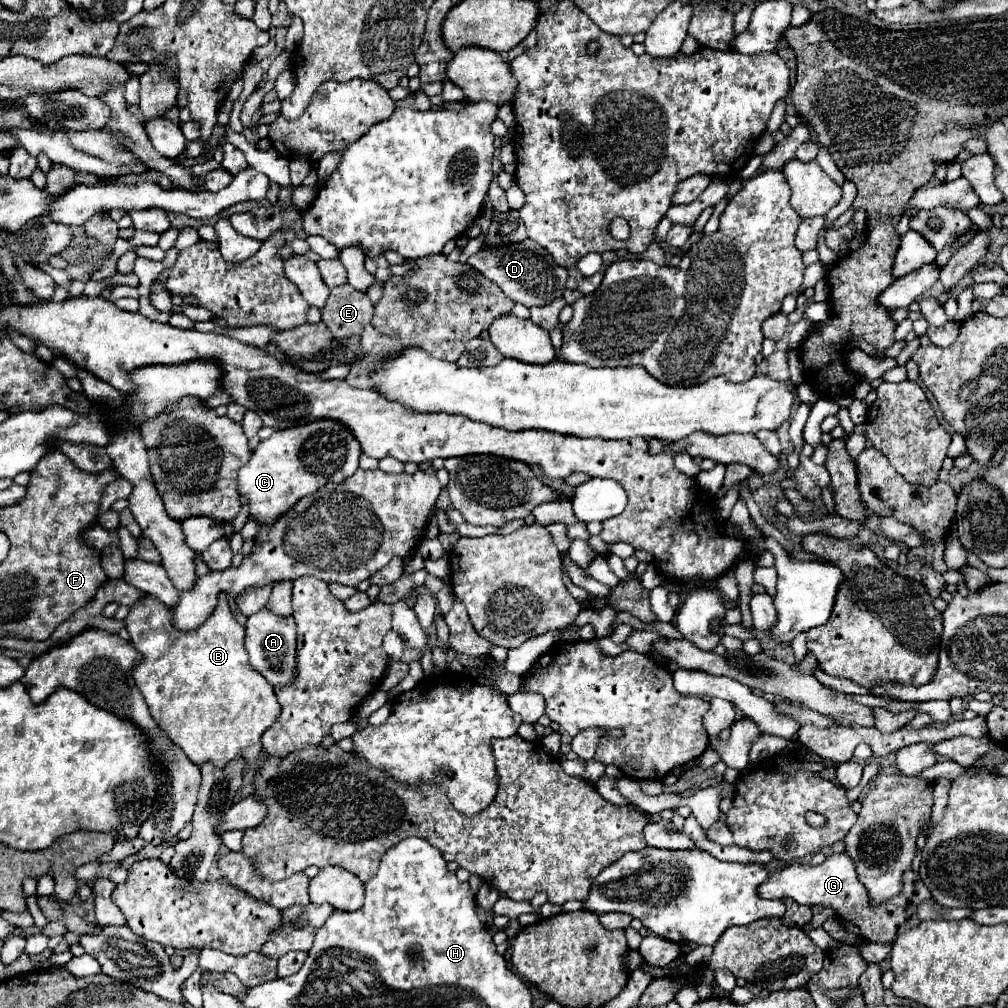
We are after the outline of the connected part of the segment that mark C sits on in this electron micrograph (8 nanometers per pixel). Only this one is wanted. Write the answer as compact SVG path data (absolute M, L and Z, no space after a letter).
M316 420L316 422L304 424L304 426L274 430L270 438L262 440L258 444L258 448L254 450L248 464L244 464L240 468L238 494L246 498L248 512L254 522L274 524L276 516L282 516L284 512L288 512L288 508L292 508L292 504L296 504L300 498L314 494L316 488L324 486L326 482L342 482L346 478L350 478L358 468L360 454L362 454L360 444L352 436L352 432L348 432L348 428L344 428L342 424L336 424L336 420Z

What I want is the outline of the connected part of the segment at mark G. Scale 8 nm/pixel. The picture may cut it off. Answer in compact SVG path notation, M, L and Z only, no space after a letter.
M844 852L828 856L824 860L824 864L820 864L820 866L790 864L782 870L776 870L768 876L768 880L764 884L760 884L758 892L762 898L792 898L794 902L798 902L802 906L814 906L814 904L832 906L840 918L850 920L854 926L858 926L860 934L868 942L894 942L896 936L904 934L906 930L914 928L920 922L916 916L918 904L932 898L928 888L920 880L920 876L916 872L906 872L904 888L898 896L894 896L892 900L888 900L884 904L870 906L868 892L866 892L864 884L858 880L854 862Z

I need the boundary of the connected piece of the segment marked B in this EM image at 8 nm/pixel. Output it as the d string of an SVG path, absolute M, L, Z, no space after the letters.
M224 594L214 614L196 630L180 632L170 624L172 608L146 596L130 608L126 630L144 660L132 676L140 688L152 718L180 746L194 764L212 762L224 768L234 758L244 758L252 768L260 762L262 734L280 716L274 686L248 664L244 626L236 622Z

